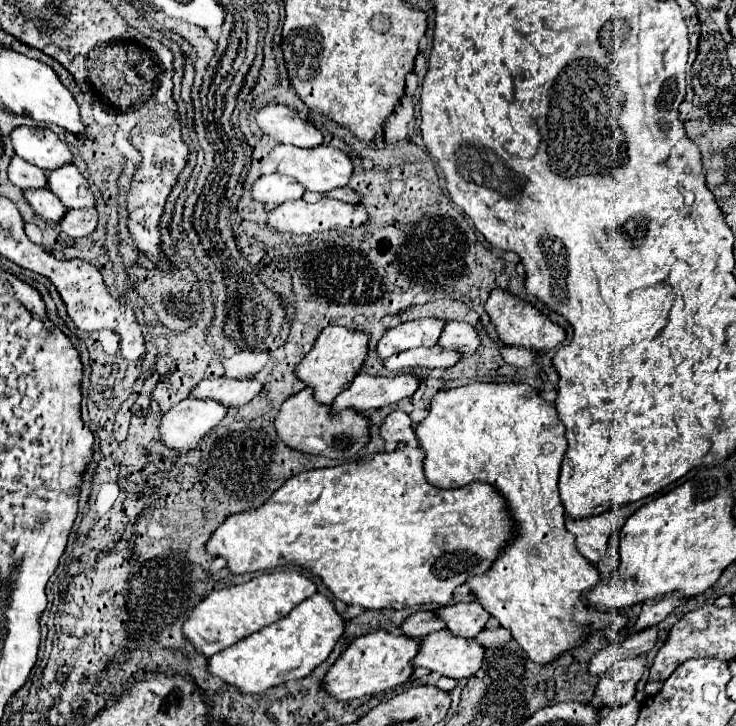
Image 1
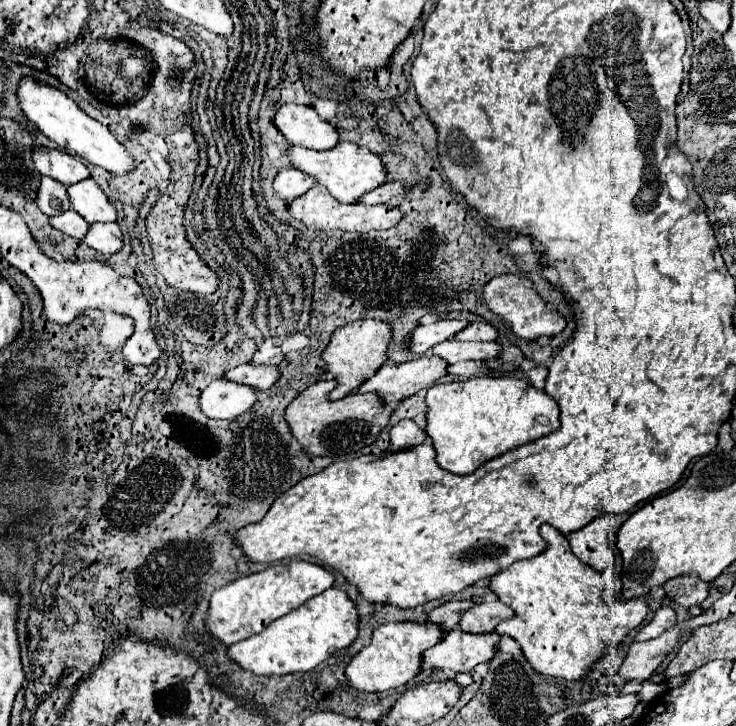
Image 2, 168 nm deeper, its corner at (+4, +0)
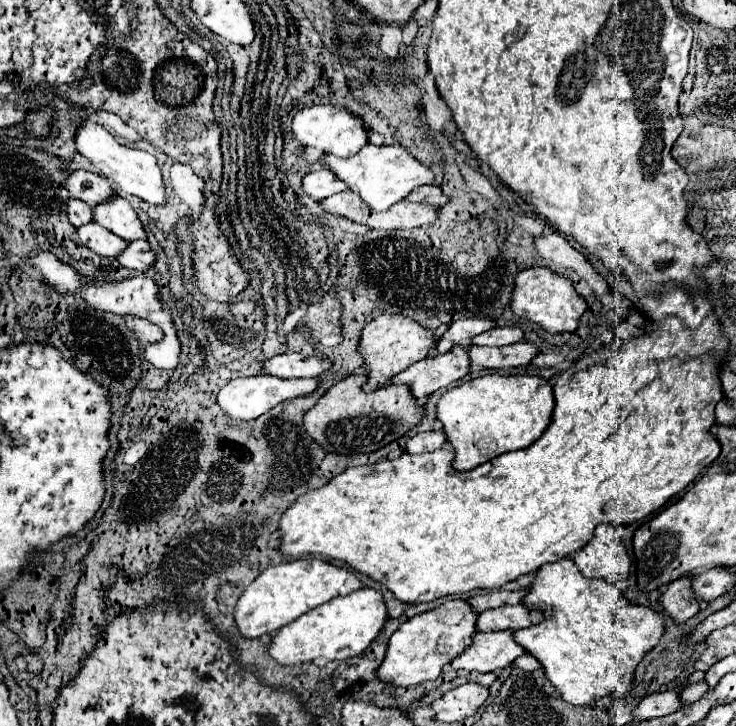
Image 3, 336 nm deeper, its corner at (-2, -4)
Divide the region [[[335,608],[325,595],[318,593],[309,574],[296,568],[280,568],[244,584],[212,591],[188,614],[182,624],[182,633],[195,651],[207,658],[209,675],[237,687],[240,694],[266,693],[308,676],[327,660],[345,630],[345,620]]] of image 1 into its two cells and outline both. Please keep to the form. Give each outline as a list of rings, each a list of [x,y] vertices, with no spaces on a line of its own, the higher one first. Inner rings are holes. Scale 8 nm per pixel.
[[[296,568],[275,569],[244,584],[228,586],[209,593],[188,614],[188,618],[182,624],[182,633],[195,651],[208,659],[239,640],[269,627],[269,624],[284,619],[293,608],[316,593],[316,584],[309,574]]]
[[[314,594],[293,608],[284,619],[213,654],[207,659],[207,673],[237,687],[240,694],[266,693],[308,676],[327,660],[345,630],[345,620],[335,608],[325,595]]]

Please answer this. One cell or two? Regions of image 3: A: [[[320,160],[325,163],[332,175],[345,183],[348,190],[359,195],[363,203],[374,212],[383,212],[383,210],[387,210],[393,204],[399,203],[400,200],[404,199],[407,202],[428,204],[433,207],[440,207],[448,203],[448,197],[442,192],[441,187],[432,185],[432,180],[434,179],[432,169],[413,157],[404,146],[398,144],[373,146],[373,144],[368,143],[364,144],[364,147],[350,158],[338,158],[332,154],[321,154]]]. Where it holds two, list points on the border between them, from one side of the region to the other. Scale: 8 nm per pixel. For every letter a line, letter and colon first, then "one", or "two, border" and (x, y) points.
A: two, border (431, 183), (427, 182), (417, 185), (406, 194), (405, 198)

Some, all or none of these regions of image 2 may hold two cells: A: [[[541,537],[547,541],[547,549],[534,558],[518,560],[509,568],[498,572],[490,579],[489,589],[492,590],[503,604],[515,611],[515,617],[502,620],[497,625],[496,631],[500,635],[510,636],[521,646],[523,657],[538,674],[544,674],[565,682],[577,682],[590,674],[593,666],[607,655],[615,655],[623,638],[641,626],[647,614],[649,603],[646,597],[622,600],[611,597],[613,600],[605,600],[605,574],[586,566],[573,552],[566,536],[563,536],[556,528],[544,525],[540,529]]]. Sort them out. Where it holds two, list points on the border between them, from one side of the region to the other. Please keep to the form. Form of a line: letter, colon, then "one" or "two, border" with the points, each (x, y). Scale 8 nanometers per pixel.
A: one

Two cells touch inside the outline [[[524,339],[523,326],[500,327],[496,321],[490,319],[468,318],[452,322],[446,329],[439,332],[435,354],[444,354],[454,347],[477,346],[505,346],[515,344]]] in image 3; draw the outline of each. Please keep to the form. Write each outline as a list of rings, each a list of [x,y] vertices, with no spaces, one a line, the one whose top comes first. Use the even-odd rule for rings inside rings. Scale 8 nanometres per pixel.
[[[468,318],[452,322],[446,329],[439,332],[436,346],[433,347],[435,354],[444,354],[454,347],[468,347],[472,344],[475,336],[482,334],[498,323],[490,319]]]
[[[497,324],[496,327],[491,328],[491,330],[487,330],[475,336],[472,344],[477,346],[498,347],[515,344],[523,339],[523,326],[500,327]]]

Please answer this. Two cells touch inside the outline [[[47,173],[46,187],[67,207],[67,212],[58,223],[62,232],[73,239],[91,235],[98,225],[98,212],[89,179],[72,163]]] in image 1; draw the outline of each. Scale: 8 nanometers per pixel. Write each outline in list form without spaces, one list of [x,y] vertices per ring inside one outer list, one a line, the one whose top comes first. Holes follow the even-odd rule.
[[[72,163],[63,164],[48,171],[47,188],[57,196],[67,209],[91,208],[96,206],[96,198],[90,188],[91,182]]]
[[[96,207],[67,209],[63,219],[58,223],[62,232],[73,239],[81,239],[91,235],[98,225]]]

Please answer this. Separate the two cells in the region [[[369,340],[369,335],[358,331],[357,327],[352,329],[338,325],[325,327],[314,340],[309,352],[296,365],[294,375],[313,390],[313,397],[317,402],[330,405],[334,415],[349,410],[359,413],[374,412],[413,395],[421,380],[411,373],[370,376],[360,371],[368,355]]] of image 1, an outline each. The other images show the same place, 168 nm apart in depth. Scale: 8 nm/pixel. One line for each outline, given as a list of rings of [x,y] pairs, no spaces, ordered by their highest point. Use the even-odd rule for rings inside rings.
[[[338,325],[325,327],[314,340],[312,348],[296,365],[294,375],[313,390],[313,397],[320,404],[331,405],[335,397],[348,388],[353,378],[360,372],[367,357],[369,335],[355,328]]]
[[[360,371],[348,388],[335,397],[330,409],[334,415],[349,410],[374,412],[413,395],[420,381],[411,373],[370,376]]]

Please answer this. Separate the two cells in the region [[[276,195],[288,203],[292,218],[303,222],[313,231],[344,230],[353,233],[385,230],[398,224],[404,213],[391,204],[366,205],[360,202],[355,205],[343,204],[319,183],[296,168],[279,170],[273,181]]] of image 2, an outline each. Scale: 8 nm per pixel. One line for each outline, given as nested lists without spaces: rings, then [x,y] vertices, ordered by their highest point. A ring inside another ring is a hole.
[[[283,168],[276,174],[272,186],[276,195],[283,201],[291,203],[302,194],[306,194],[314,185],[316,181],[304,175],[304,172],[297,171],[296,168]]]
[[[319,183],[310,188],[293,202],[288,203],[292,218],[303,222],[313,231],[344,230],[353,233],[385,230],[398,224],[404,213],[391,204],[366,205],[360,202],[355,205],[343,204]]]

